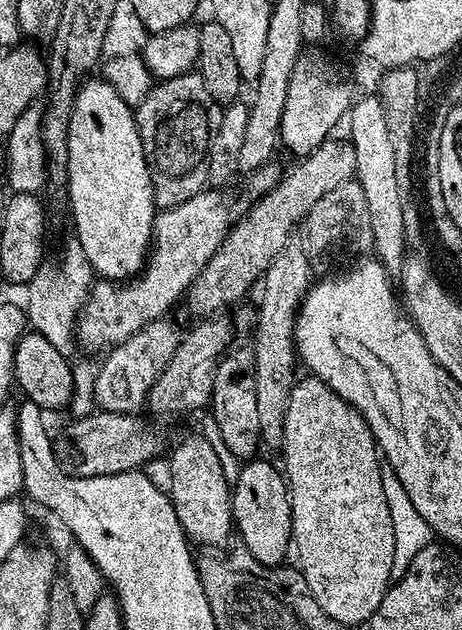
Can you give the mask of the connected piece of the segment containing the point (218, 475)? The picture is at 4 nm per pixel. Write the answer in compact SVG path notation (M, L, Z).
M202 433L184 435L176 443L176 448L168 455L168 483L166 482L168 498L174 505L174 513L182 525L185 535L193 544L201 543L204 549L216 549L219 543L224 543L234 535L234 520L232 518L232 488L230 480L225 477L222 461L218 461L218 453L214 453L214 445Z

